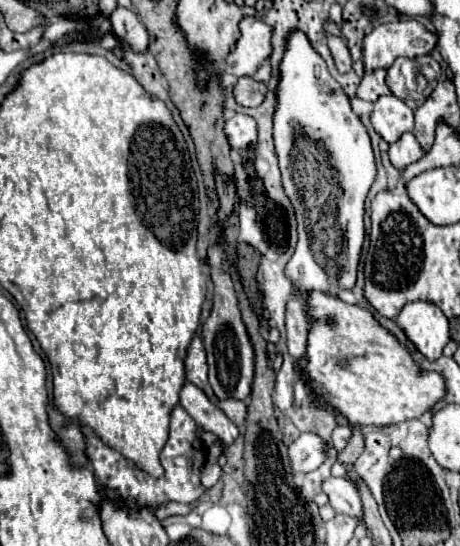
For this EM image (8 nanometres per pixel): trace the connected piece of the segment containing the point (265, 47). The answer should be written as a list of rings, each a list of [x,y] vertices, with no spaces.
[[[245,17],[239,23],[241,37],[235,49],[227,55],[223,71],[237,77],[251,77],[257,73],[259,65],[273,53],[271,33],[273,27],[257,17]]]

